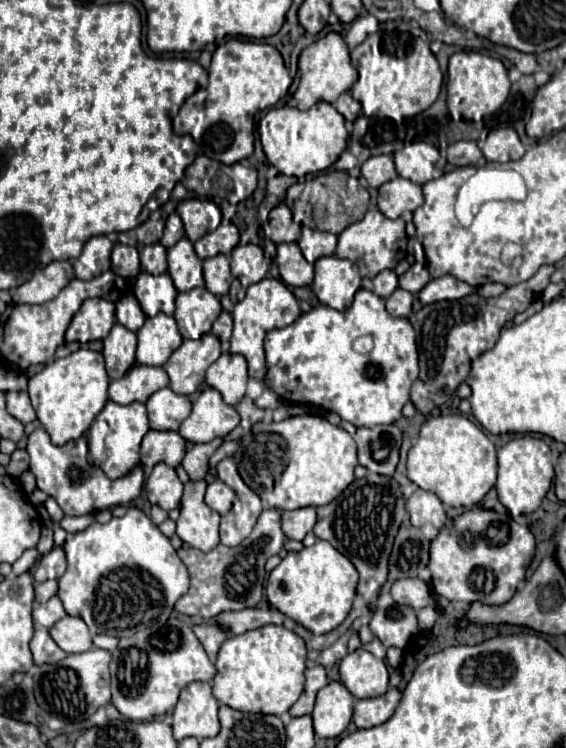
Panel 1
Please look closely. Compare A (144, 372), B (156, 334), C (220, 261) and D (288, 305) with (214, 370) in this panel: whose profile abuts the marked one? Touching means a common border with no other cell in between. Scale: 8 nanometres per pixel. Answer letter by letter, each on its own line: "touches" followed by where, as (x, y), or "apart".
A: apart
B: apart
C: apart
D: touches (244, 359)

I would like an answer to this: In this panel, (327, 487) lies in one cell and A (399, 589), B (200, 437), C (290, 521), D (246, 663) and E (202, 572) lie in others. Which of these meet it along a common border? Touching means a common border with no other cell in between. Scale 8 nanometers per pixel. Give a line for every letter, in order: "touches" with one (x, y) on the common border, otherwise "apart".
A: apart
B: apart
C: touches (300, 507)
D: apart
E: touches (273, 507)

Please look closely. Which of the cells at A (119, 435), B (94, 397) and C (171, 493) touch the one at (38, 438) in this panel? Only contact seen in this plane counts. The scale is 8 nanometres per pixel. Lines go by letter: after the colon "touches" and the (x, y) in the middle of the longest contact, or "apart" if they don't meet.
A: touches (100, 468)
B: touches (60, 445)
C: touches (143, 482)

